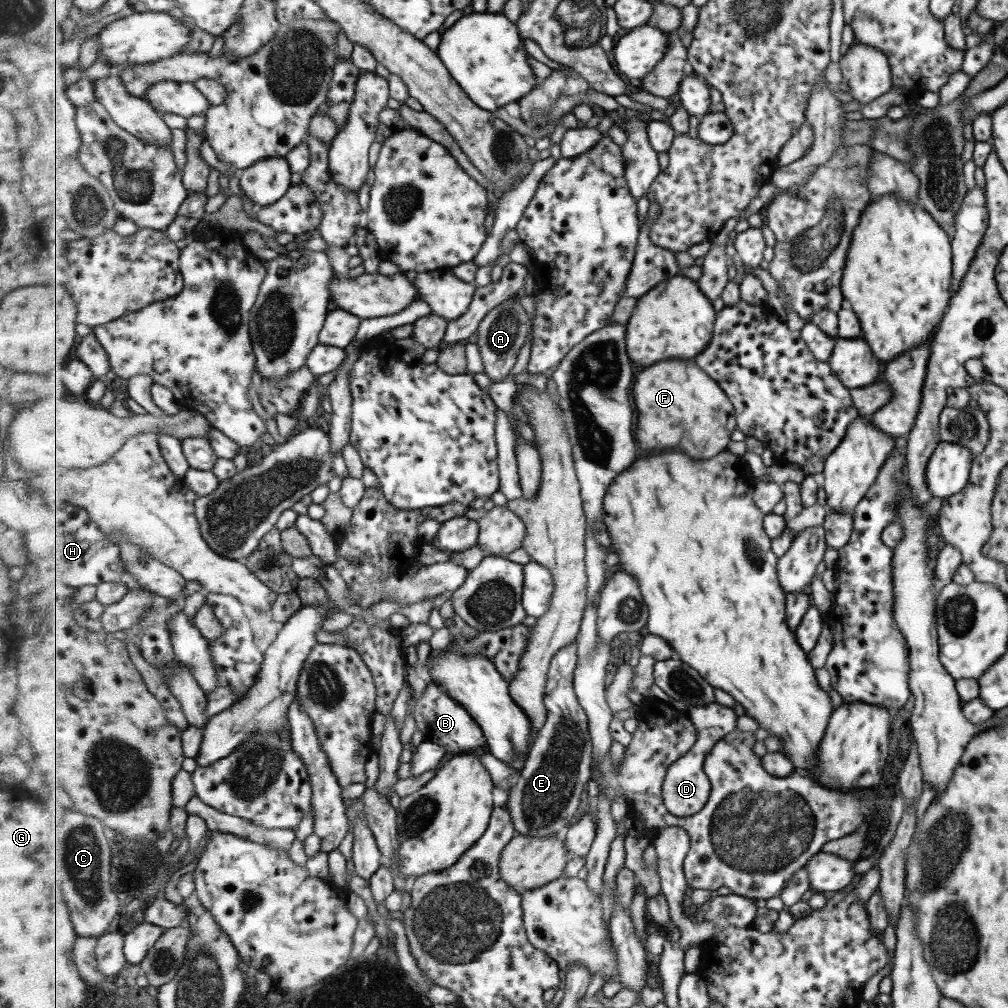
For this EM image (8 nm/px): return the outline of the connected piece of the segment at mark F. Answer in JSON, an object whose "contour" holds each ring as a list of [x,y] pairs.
{"contour":[[[693,359],[667,360],[649,366],[639,374],[635,388],[635,404],[639,410],[637,434],[641,450],[683,450],[695,460],[715,458],[729,448],[738,419],[733,402],[720,385]]]}

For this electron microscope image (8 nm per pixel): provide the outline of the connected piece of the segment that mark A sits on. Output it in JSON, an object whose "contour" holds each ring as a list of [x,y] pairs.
{"contour":[[[520,295],[507,299],[503,304],[496,306],[490,313],[485,315],[484,321],[478,328],[479,351],[483,360],[484,372],[492,382],[501,382],[505,376],[513,370],[517,356],[521,348],[525,346],[529,332],[532,332],[533,320],[525,306],[521,304]]]}

